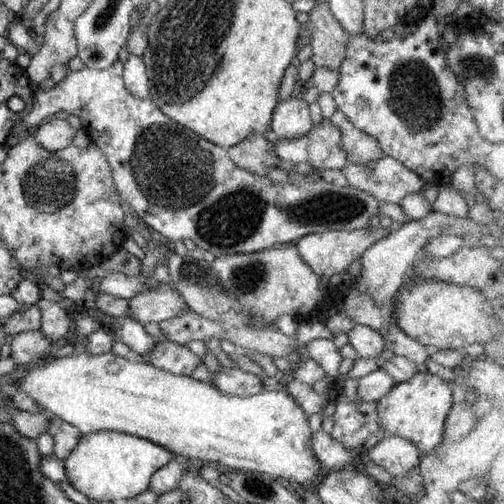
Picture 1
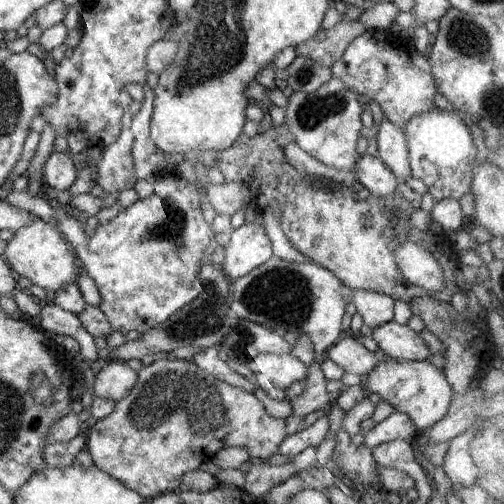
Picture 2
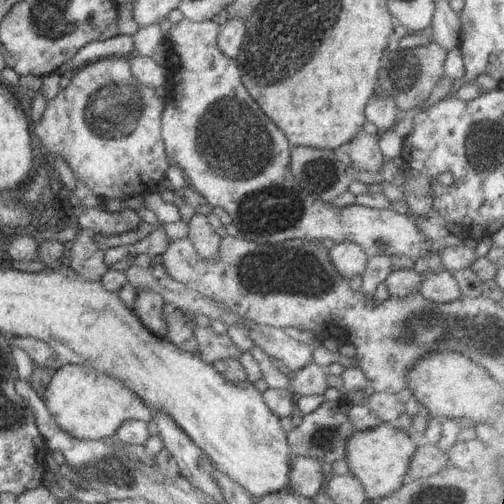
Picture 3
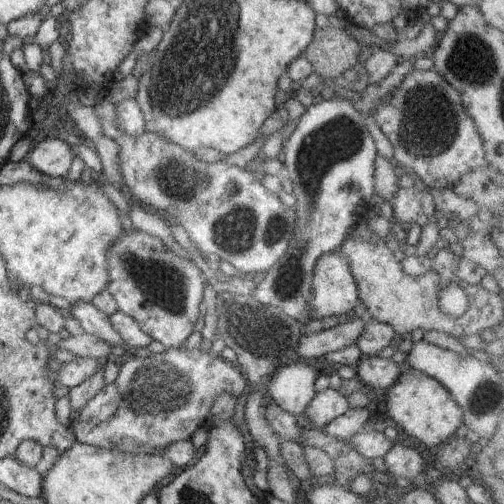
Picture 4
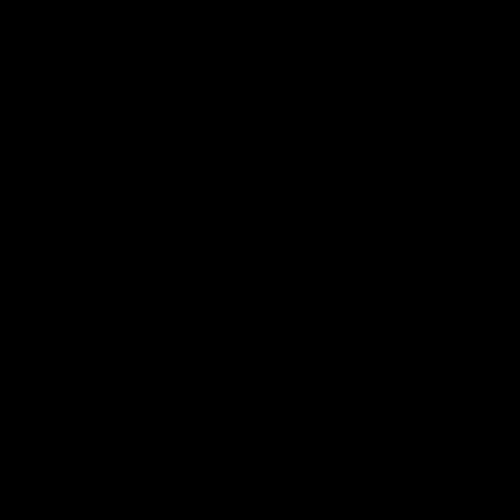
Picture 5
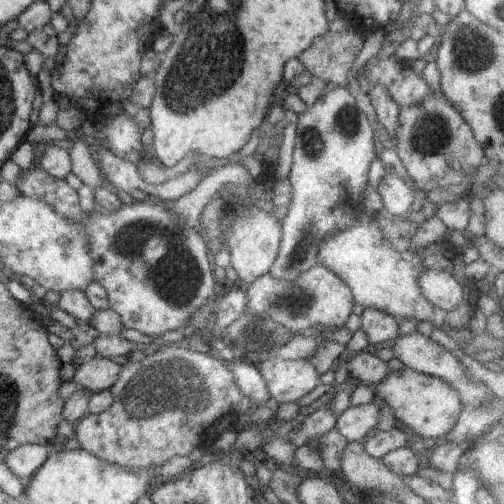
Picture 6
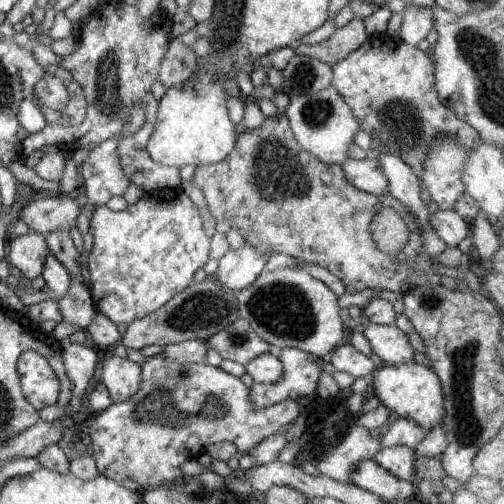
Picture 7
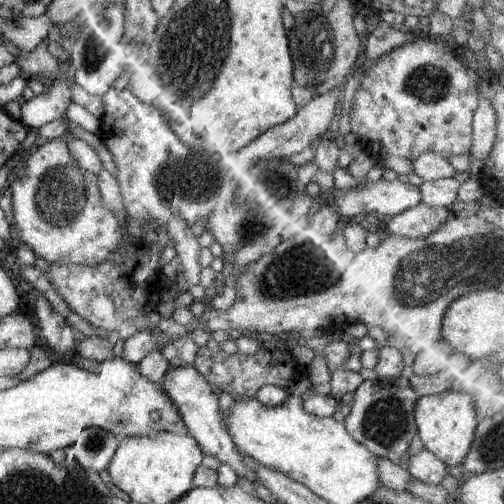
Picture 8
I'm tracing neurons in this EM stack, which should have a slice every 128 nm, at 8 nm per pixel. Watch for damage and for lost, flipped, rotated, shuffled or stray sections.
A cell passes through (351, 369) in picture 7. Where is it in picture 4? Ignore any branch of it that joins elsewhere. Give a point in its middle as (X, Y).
(378, 373)

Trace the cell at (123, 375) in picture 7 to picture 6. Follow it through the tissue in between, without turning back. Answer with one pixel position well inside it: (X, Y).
(99, 375)

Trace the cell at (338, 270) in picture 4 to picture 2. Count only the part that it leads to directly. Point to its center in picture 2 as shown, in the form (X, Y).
(301, 298)

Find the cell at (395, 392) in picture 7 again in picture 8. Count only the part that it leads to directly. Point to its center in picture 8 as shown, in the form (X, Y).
(446, 423)

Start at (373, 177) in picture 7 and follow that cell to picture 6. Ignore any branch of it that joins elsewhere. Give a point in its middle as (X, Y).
(397, 194)

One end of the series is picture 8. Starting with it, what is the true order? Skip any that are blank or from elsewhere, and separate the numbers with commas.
8, 3, 1, 4, 6, 2, 7

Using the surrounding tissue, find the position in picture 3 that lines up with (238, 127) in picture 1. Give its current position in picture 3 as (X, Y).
(305, 125)

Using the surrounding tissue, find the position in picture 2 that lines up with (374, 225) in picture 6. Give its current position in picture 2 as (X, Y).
(370, 218)

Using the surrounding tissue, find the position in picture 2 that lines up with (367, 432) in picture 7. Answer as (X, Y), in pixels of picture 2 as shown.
(363, 425)

